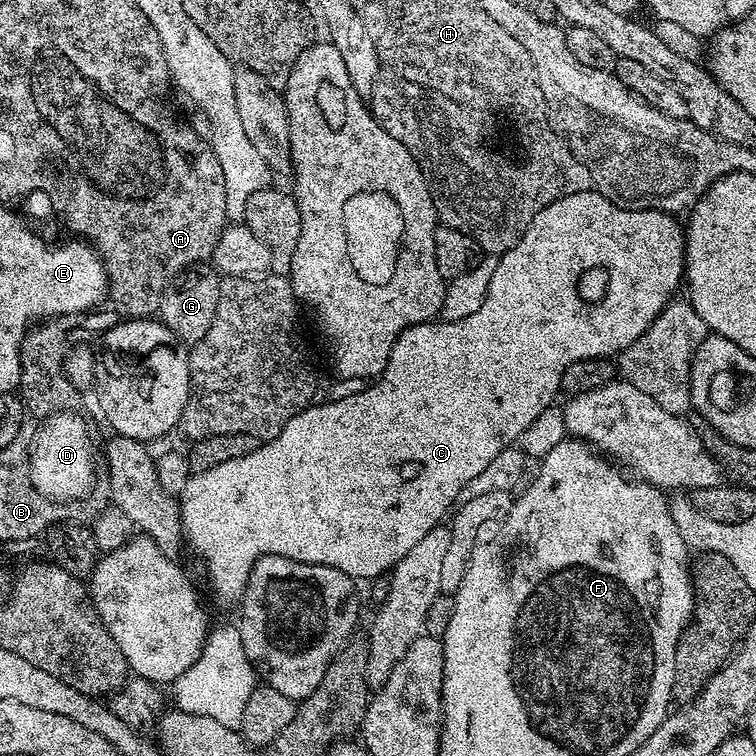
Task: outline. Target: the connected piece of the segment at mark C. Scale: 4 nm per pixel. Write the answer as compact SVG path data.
M579 192L578 194L570 194L558 198L558 202L554 202L550 206L546 206L538 214L534 214L534 218L530 222L530 226L522 234L522 238L510 250L506 250L498 257L496 269L490 278L490 286L486 290L486 302L482 302L482 306L478 310L474 310L474 314L470 314L470 318L462 318L461 320L441 319L439 322L429 322L427 324L411 324L406 330L402 330L400 337L394 342L394 346L390 350L390 358L386 362L383 372L375 377L374 382L369 388L364 388L361 392L352 392L349 396L344 396L341 400L331 398L322 405L309 404L294 418L290 418L290 422L286 422L286 426L282 426L282 430L272 440L263 441L250 454L242 454L242 458L230 458L230 462L222 462L222 466L210 466L210 470L202 470L201 472L193 472L191 478L186 482L186 490L182 490L178 497L180 505L180 521L184 527L184 535L186 537L187 547L192 547L198 555L204 559L204 568L208 571L208 584L212 587L212 592L220 600L239 601L243 597L246 590L246 582L250 582L250 574L252 568L260 561L261 556L290 556L298 562L306 562L307 564L321 564L322 566L330 566L342 570L342 574L351 576L353 581L372 580L375 576L383 577L385 574L391 573L396 563L402 558L406 558L406 553L419 542L426 534L430 534L430 530L441 527L444 515L447 517L453 511L454 505L460 500L462 494L462 486L466 486L466 482L472 481L481 470L486 470L486 466L490 462L494 462L494 458L498 458L498 454L502 454L502 450L513 447L517 443L516 439L547 410L552 404L552 399L556 395L561 395L562 374L566 370L566 366L570 366L574 362L582 362L583 360L603 360L605 358L615 357L617 354L624 352L626 346L630 346L634 342L638 342L638 338L642 338L642 334L646 334L646 330L654 322L654 318L658 318L658 314L668 305L669 299L677 295L676 287L681 287L682 281L685 279L684 270L684 238L685 229L682 227L675 215L670 212L659 212L658 210L630 210L629 208L620 208L614 202L610 202L601 192Z

